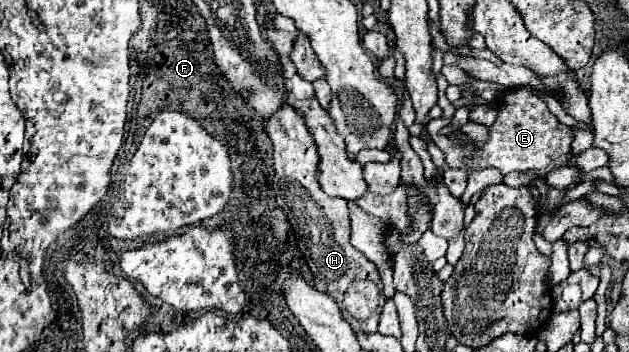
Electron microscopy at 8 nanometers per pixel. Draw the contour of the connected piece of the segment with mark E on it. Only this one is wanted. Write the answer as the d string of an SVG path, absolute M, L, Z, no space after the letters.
M514 87L506 91L506 99L498 103L498 119L490 127L490 141L480 149L478 155L470 155L466 159L468 169L496 167L504 175L510 171L536 171L538 177L544 177L552 167L562 165L566 161L566 153L570 151L572 131L568 125L560 123L544 99L532 93L528 87Z

